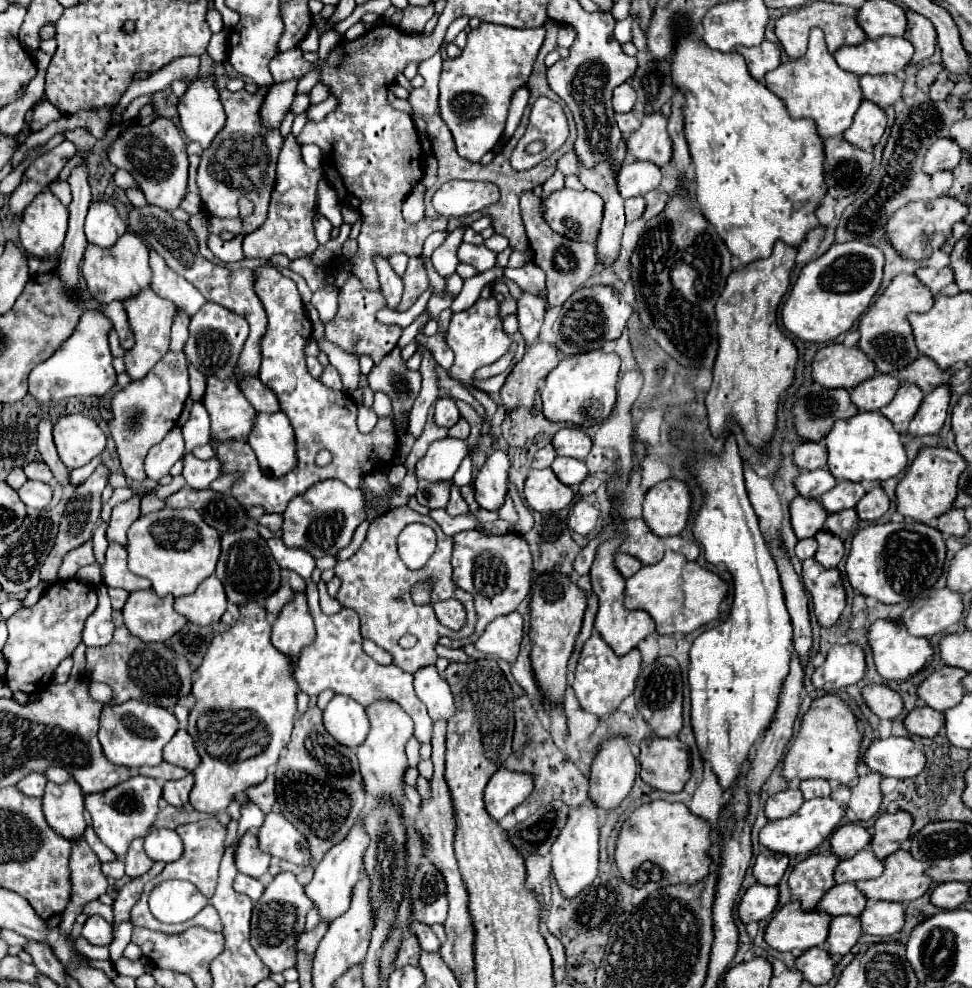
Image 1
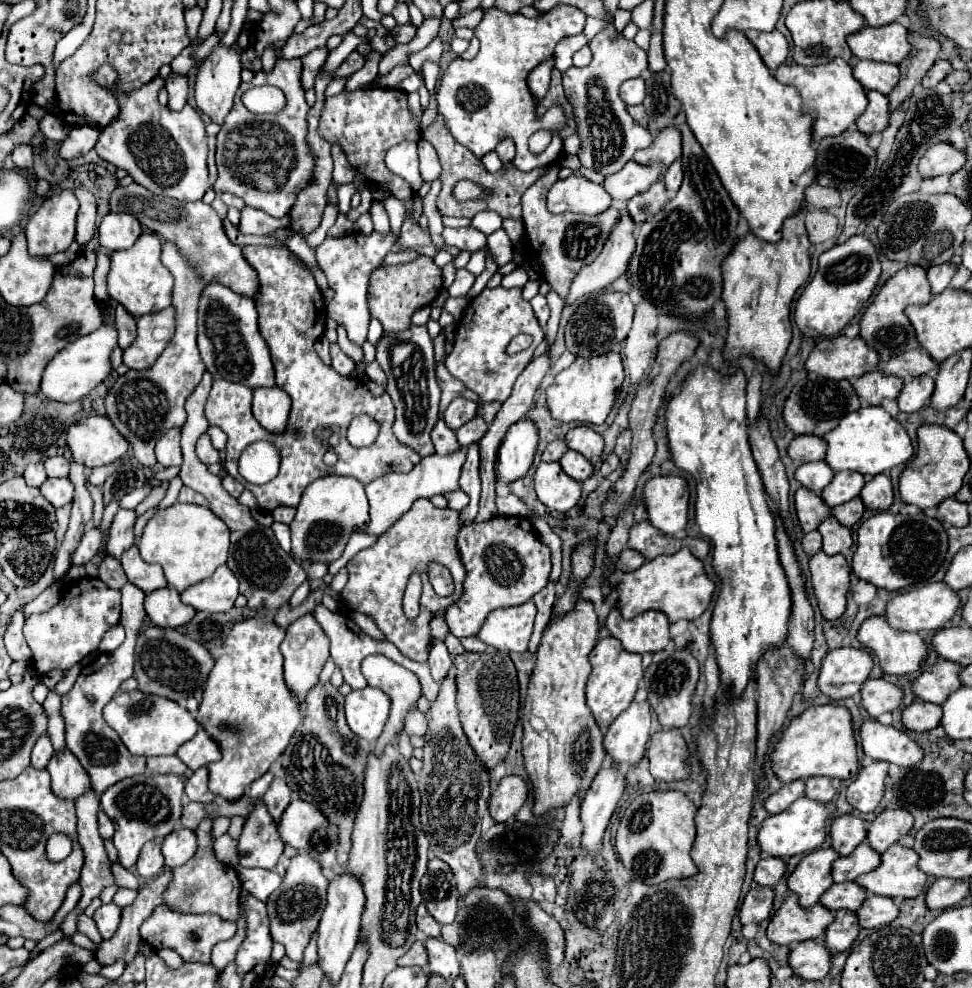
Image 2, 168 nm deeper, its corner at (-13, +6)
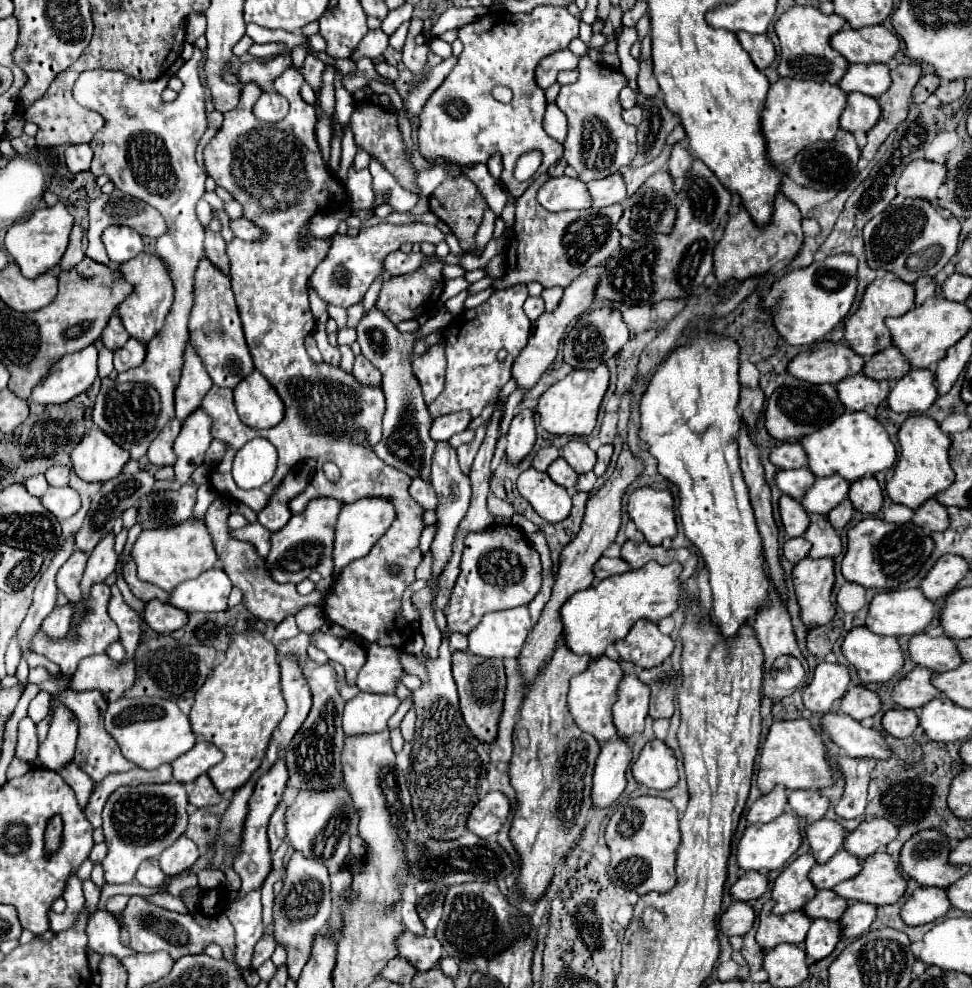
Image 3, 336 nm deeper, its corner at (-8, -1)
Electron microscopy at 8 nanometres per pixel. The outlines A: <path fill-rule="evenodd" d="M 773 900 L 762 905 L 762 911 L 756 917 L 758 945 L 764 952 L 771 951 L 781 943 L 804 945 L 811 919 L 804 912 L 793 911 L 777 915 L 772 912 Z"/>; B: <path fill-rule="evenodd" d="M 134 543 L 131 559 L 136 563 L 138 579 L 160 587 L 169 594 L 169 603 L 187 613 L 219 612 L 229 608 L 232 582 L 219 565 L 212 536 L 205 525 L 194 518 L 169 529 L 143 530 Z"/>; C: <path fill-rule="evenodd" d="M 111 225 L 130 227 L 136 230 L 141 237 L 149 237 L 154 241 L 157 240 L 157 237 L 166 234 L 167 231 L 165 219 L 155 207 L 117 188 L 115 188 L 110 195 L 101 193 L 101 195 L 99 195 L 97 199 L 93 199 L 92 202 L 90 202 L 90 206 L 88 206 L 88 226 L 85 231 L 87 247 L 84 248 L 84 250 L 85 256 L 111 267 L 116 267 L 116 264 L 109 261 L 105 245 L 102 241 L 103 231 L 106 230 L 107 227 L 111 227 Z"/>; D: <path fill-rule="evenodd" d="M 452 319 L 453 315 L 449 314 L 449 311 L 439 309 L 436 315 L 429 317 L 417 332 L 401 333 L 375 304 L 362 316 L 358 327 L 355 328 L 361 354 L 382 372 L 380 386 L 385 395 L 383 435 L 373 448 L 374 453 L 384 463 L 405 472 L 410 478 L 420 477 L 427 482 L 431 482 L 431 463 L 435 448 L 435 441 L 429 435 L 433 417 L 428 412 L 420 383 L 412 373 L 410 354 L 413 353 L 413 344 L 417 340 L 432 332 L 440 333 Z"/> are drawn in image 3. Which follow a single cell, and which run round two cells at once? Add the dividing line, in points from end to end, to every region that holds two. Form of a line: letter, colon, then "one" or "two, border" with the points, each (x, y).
A: one
B: two, border (218, 565), (204, 570), (193, 578), (183, 580), (168, 593)
C: one
D: one

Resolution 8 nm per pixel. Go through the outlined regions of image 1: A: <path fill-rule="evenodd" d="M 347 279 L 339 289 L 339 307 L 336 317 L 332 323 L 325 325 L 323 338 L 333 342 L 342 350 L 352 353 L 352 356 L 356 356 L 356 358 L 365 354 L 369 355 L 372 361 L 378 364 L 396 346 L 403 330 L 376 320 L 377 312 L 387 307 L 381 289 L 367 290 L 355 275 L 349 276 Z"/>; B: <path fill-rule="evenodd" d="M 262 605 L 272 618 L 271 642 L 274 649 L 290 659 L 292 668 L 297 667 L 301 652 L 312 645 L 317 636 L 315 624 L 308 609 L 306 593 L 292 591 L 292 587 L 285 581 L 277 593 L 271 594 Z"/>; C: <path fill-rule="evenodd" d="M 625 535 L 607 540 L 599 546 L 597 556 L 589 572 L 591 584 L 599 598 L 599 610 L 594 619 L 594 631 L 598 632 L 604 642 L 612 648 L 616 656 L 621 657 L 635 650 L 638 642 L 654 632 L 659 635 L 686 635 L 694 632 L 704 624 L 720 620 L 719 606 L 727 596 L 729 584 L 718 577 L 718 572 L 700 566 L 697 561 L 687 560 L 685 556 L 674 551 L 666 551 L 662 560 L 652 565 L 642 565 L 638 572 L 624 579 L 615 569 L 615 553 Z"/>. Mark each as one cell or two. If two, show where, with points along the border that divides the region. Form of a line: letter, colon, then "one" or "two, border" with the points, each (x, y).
A: one
B: two, border (296, 592), (293, 598), (272, 618)
C: two, border (626, 579), (623, 589), (624, 608), (626, 610), (644, 610), (655, 623), (655, 631)

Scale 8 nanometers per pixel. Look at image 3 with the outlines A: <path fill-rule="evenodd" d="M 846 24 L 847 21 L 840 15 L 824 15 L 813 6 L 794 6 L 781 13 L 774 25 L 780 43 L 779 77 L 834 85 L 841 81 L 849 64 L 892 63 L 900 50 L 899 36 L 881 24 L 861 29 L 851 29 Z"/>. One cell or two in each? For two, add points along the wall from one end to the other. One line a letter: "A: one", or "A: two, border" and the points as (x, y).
A: two, border (845, 24), (829, 39), (829, 43), (847, 60), (848, 64)

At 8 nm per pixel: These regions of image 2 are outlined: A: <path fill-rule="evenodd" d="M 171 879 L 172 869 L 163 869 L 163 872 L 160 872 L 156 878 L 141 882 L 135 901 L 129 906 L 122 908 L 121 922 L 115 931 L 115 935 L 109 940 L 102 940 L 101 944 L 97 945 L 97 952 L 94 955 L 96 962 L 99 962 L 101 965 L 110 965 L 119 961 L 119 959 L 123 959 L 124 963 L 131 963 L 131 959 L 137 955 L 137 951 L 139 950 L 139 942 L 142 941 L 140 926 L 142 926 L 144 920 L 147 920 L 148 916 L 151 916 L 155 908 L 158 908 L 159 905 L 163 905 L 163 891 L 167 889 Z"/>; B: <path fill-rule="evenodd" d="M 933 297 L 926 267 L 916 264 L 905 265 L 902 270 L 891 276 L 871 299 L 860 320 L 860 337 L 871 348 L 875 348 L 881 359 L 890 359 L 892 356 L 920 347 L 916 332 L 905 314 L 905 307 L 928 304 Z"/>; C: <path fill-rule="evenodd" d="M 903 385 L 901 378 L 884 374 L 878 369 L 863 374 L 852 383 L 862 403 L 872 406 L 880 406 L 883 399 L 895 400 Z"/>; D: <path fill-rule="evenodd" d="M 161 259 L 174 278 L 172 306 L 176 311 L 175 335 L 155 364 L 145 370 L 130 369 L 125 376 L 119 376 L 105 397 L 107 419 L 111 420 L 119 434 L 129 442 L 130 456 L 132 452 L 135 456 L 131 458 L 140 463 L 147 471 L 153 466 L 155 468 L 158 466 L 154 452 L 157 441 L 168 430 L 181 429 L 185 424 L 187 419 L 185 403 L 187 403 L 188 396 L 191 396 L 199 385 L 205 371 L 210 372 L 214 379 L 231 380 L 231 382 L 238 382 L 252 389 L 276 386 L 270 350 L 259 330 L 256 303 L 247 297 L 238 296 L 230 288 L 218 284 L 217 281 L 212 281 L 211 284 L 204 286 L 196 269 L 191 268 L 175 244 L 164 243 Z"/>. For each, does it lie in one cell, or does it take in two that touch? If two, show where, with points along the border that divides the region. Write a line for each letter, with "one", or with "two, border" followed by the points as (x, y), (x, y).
A: one
B: one
C: one
D: two, border (204, 286), (197, 303), (197, 333), (195, 340), (200, 358), (206, 370)

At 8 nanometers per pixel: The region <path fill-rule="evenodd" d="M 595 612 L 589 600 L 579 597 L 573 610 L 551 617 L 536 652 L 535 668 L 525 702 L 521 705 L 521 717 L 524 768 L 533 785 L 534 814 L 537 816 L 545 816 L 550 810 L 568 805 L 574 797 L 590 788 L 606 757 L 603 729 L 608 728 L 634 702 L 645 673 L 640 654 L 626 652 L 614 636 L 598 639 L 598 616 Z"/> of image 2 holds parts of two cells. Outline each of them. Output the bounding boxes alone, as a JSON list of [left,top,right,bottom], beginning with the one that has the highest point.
[[521,597,606,816],[586,636,645,728]]

